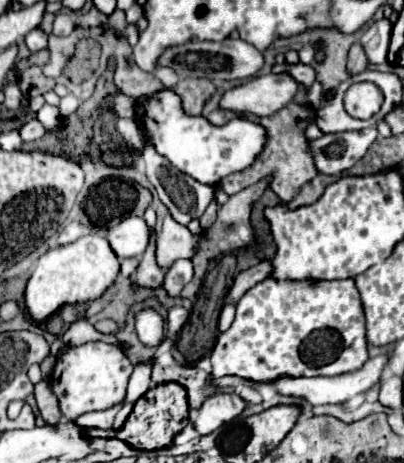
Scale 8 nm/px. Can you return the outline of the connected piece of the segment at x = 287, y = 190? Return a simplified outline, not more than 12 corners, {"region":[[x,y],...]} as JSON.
{"region":[[258,119],[266,145],[256,161],[222,177],[234,195],[260,179],[290,201],[316,177],[304,129],[274,127],[290,119]]}

